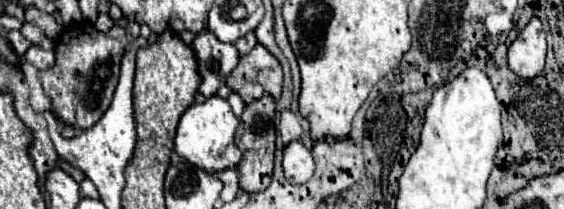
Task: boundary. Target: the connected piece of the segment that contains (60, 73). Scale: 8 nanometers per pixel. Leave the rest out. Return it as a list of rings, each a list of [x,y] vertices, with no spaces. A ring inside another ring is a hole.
[[[80,23],[78,27],[68,27],[62,33],[56,45],[56,65],[38,73],[40,83],[52,103],[50,111],[60,121],[72,127],[90,129],[102,117],[102,113],[110,107],[110,101],[118,83],[120,61],[122,61],[126,43],[128,43],[126,31],[118,25],[102,33],[102,31],[96,31],[94,25]],[[74,103],[76,103],[76,115],[74,115]]]

